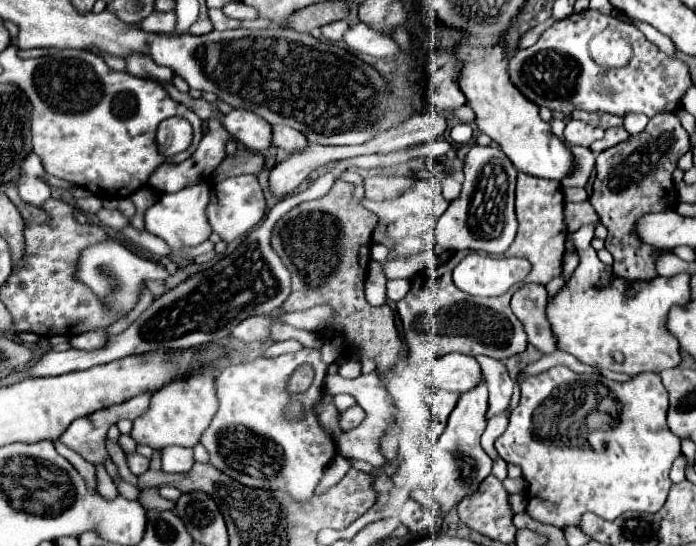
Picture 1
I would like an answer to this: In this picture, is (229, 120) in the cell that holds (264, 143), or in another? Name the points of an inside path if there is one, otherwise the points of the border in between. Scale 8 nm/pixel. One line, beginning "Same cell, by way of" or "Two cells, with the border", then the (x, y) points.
Same cell, by way of (260, 142), (248, 128)

